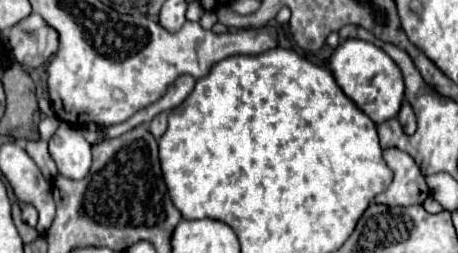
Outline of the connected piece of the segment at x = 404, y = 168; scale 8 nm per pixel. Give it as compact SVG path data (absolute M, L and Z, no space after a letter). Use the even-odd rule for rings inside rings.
M395 147L385 149L383 157L391 167L391 171L395 173L395 177L393 183L375 197L375 201L383 205L399 205L399 207L421 205L429 197L429 187L417 163L413 163L413 157Z

